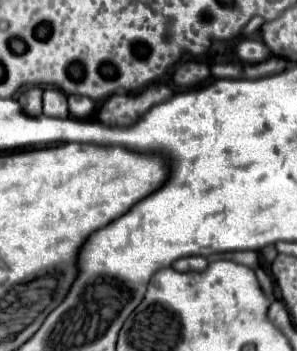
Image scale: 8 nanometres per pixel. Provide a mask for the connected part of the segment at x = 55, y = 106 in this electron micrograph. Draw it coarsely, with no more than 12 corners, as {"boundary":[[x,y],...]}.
{"boundary":[[56,88],[42,92],[44,114],[66,118],[66,94]]}

